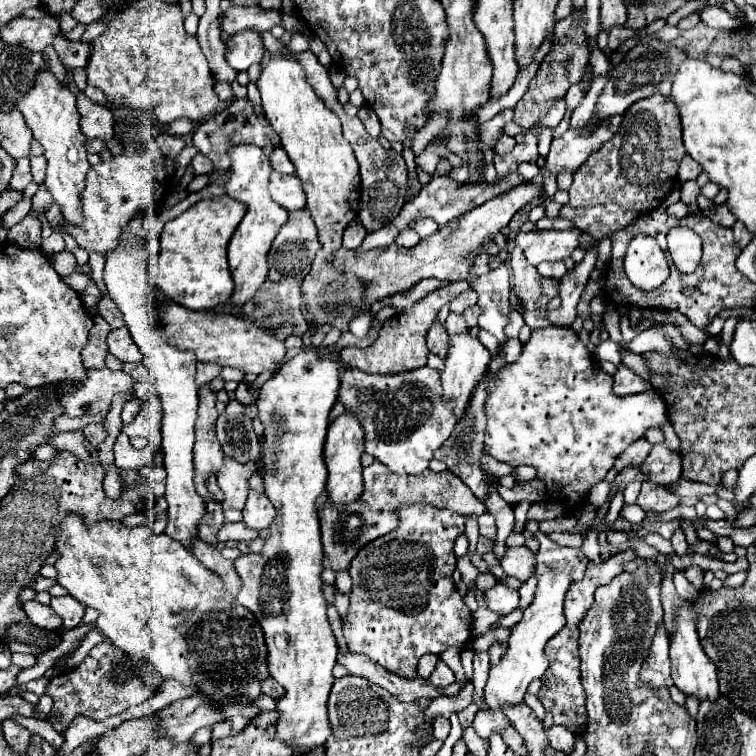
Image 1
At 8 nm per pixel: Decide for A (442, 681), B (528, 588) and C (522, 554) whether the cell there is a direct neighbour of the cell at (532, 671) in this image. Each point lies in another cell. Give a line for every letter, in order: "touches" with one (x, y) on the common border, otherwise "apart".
A: apart
B: touches (534, 592)
C: touches (535, 564)

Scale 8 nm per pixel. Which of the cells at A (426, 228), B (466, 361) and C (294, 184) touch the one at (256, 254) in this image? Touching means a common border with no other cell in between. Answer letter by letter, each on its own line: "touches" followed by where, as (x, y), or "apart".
A: apart
B: apart
C: touches (272, 197)

